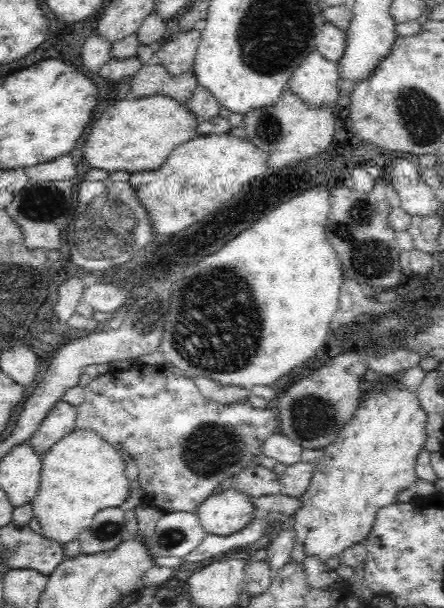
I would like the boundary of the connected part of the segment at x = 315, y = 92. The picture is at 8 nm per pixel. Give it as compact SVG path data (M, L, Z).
M318 49L304 57L298 68L290 74L287 88L308 105L338 102L339 72L336 61L328 60Z

